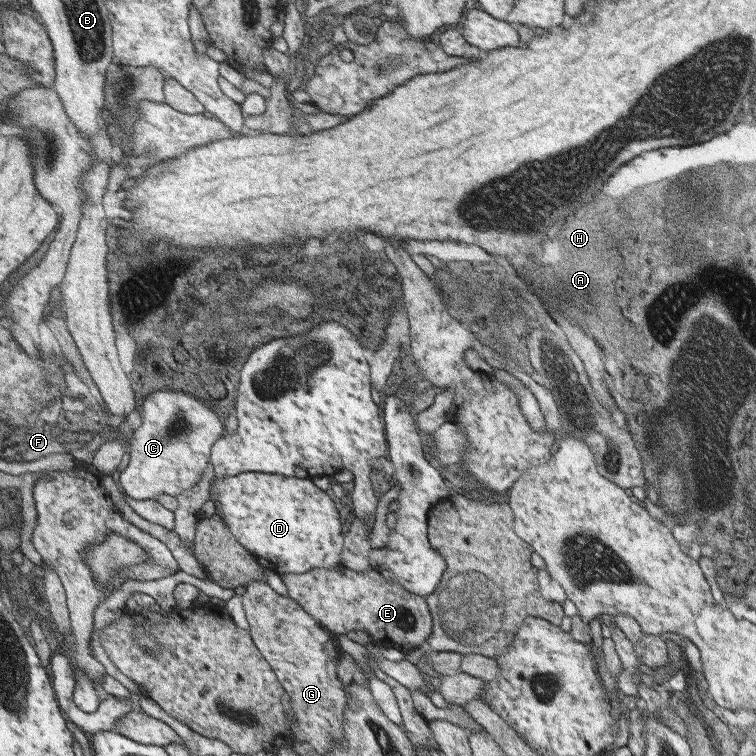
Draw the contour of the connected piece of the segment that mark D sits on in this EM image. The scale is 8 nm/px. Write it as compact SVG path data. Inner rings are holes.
M245 472L239 476L218 478L215 475L210 486L211 500L216 512L226 522L237 540L254 554L256 561L277 575L285 573L303 574L313 568L336 568L343 546L339 514L323 490L319 490L310 479L285 477L280 474Z

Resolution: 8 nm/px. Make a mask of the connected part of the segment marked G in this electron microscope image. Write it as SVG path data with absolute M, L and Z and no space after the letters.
M265 581L248 583L242 600L259 655L268 660L291 700L296 717L293 738L308 742L319 754L326 754L343 736L341 726L347 704L343 686L335 674L335 664L339 662L337 644L333 644L327 629L303 610L297 601L275 593Z

